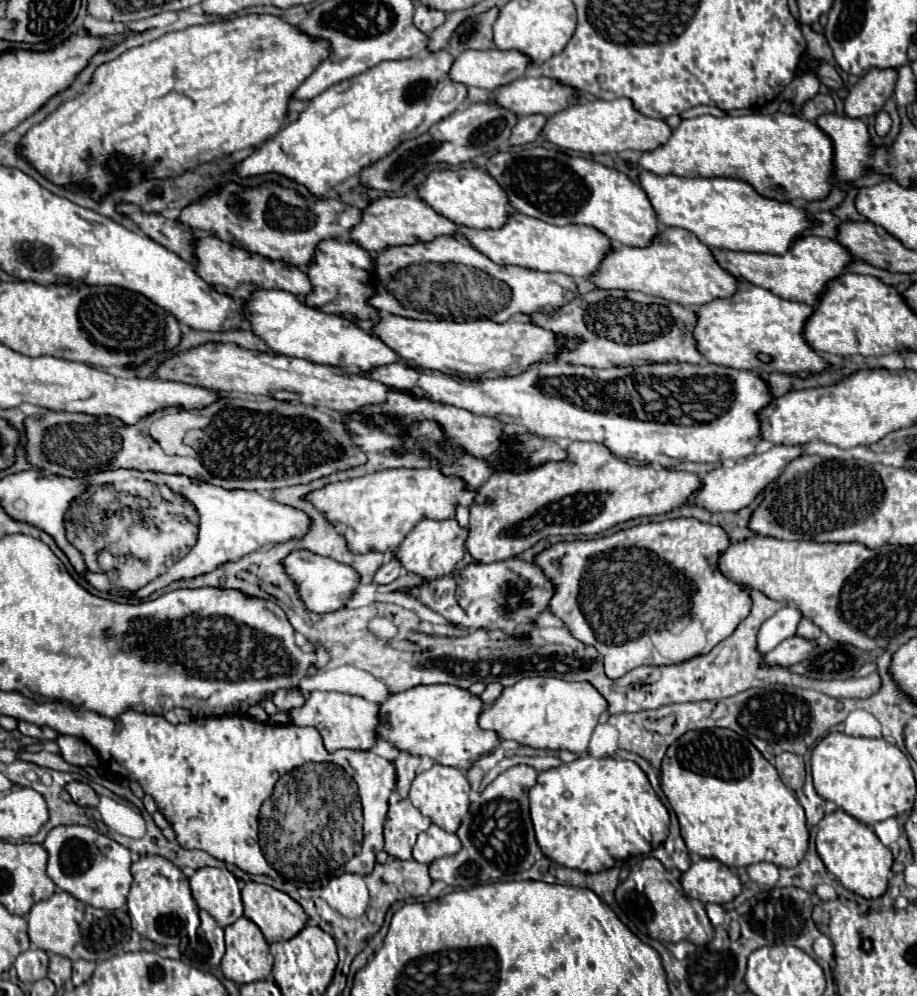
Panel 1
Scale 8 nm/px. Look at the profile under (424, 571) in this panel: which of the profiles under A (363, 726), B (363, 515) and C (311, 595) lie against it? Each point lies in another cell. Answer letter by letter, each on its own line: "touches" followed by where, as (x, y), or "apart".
A: apart
B: touches (417, 524)
C: apart

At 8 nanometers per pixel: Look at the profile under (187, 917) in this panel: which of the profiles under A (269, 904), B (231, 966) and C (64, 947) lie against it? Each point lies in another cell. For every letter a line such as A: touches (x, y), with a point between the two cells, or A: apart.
A: apart
B: apart
C: touches (129, 917)

